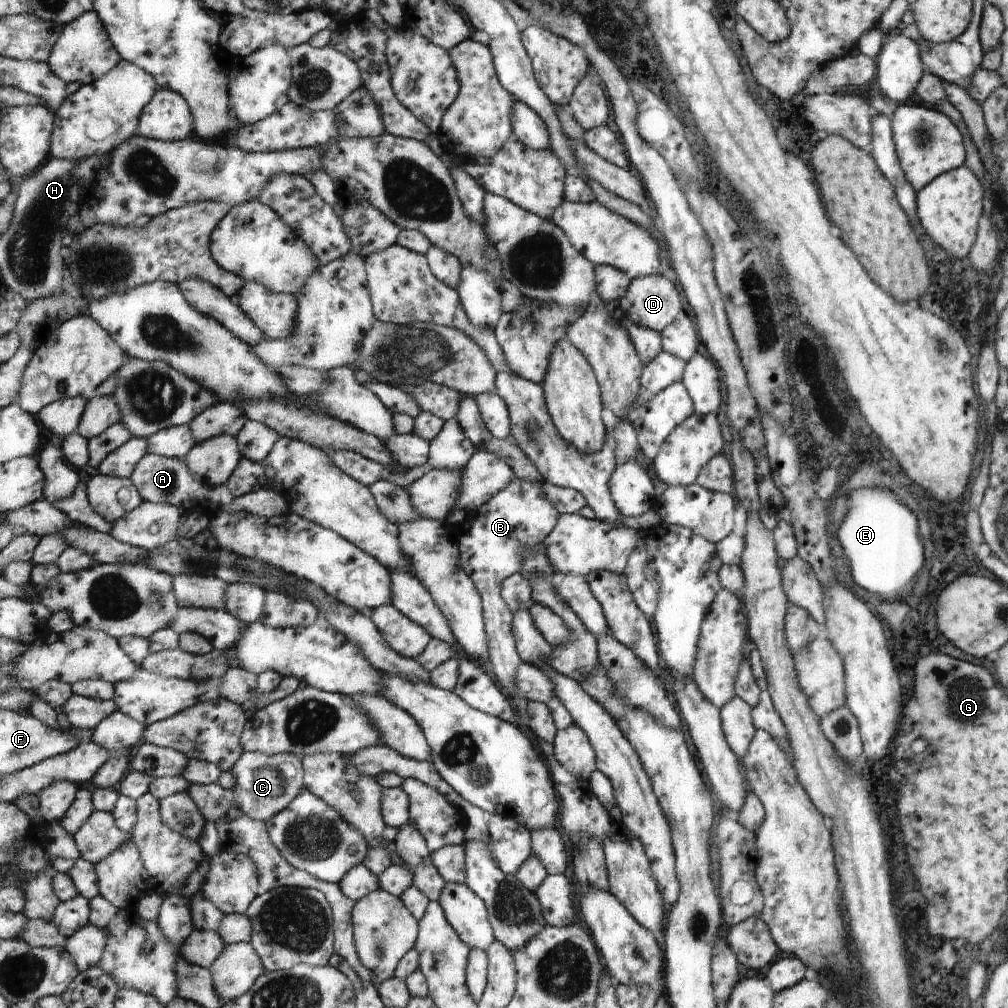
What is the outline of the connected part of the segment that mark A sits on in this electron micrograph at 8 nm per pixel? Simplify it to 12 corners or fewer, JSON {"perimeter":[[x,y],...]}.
{"perimeter":[[154,453],[130,480],[140,498],[184,515],[217,516],[233,493],[189,472],[185,461]]}

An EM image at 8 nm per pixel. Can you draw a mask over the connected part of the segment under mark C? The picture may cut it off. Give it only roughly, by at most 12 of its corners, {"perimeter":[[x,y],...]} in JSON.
{"perimeter":[[247,752],[229,770],[242,815],[266,822],[303,790],[292,753]]}

